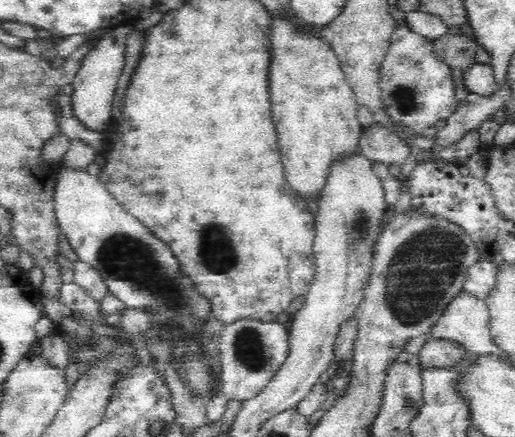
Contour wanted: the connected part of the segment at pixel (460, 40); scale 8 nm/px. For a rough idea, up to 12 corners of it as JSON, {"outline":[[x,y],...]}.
{"outline":[[466,35],[431,41],[437,58],[464,70],[476,63],[478,46]]}

